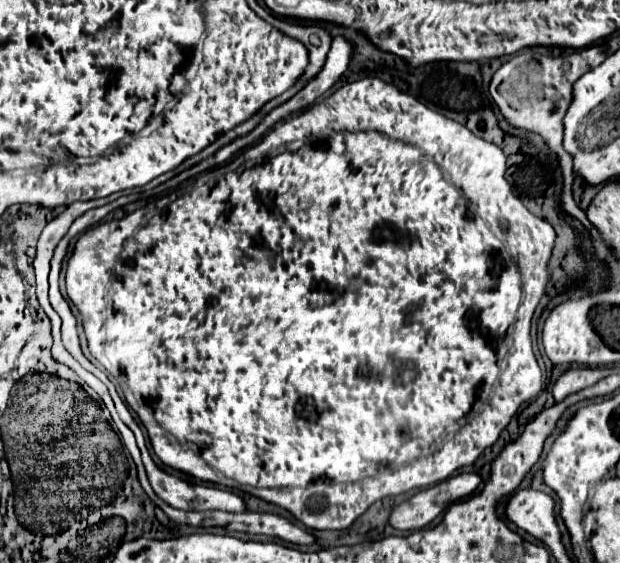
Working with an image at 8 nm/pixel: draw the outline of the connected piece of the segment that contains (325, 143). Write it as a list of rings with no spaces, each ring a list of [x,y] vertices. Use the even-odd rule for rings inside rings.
[[[358,79],[354,83],[348,83],[334,91],[328,99],[322,103],[314,105],[312,109],[300,113],[298,117],[284,121],[276,125],[262,143],[256,147],[250,147],[242,155],[238,155],[234,161],[220,165],[212,169],[210,173],[202,173],[200,177],[186,181],[182,187],[178,187],[174,193],[164,195],[146,207],[126,215],[124,219],[118,221],[108,221],[100,223],[92,229],[88,229],[76,243],[72,257],[68,259],[68,271],[66,271],[66,291],[70,301],[76,305],[80,317],[82,317],[82,327],[88,339],[88,349],[96,361],[100,361],[106,371],[116,379],[124,381],[120,385],[127,405],[134,410],[150,437],[150,443],[154,447],[154,453],[158,459],[170,467],[176,469],[184,475],[190,475],[200,481],[210,481],[218,485],[226,485],[232,489],[240,489],[241,492],[253,495],[268,503],[274,503],[294,515],[304,527],[314,529],[314,531],[326,531],[326,529],[348,529],[374,501],[380,501],[390,495],[400,495],[410,489],[426,489],[436,485],[438,481],[448,479],[456,469],[472,465],[486,447],[492,447],[500,433],[506,429],[510,423],[512,415],[518,411],[518,407],[530,399],[536,399],[538,393],[542,391],[542,371],[538,367],[538,361],[532,351],[532,337],[530,337],[530,323],[532,315],[544,295],[544,289],[550,281],[550,271],[548,263],[552,257],[554,241],[556,241],[556,231],[554,227],[532,215],[522,201],[512,193],[510,185],[504,179],[506,173],[506,157],[500,147],[494,143],[488,143],[480,137],[476,137],[472,131],[468,131],[466,126],[456,123],[436,111],[430,111],[426,105],[422,105],[418,99],[412,95],[400,91],[398,87],[382,81],[382,79]],[[434,157],[440,157],[440,167],[436,165]]]

